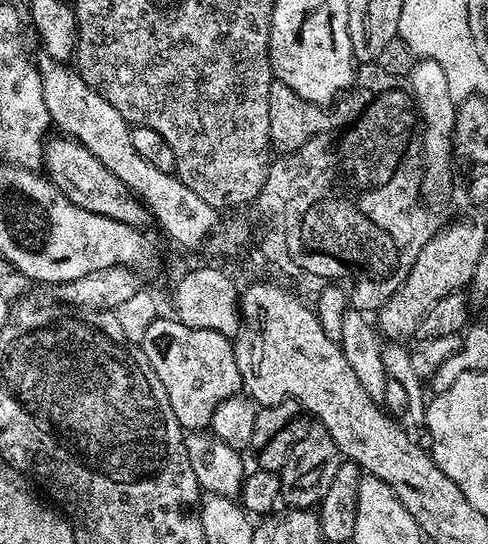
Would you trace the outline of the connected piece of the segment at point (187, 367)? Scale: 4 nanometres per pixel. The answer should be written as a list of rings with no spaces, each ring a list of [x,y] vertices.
[[[157,319],[150,325],[142,342],[142,352],[150,367],[154,367],[154,375],[162,379],[166,399],[170,399],[170,411],[174,411],[181,430],[207,430],[216,409],[242,389],[233,342],[218,331],[186,327],[175,319],[164,320]]]

